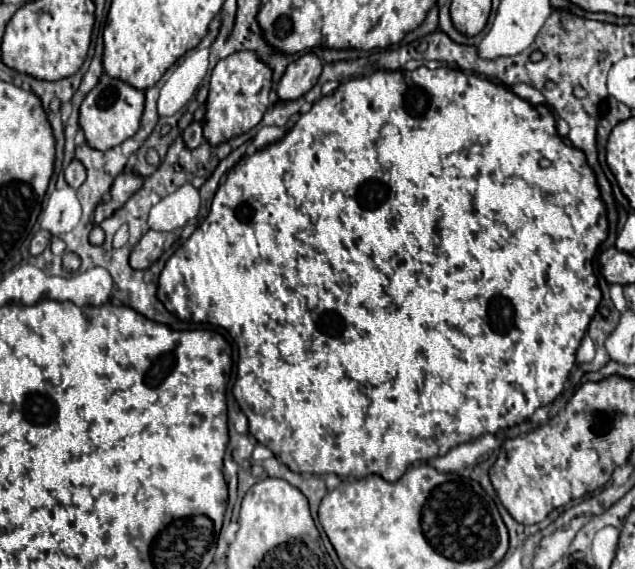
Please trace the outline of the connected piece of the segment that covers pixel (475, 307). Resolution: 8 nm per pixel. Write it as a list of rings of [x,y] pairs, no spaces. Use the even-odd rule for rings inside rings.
[[[419,67],[415,71],[375,71],[371,77],[351,79],[343,83],[331,97],[321,97],[313,103],[311,111],[301,115],[295,123],[295,127],[279,141],[271,143],[269,147],[257,151],[255,155],[245,155],[225,177],[225,181],[219,185],[211,211],[207,219],[197,227],[197,231],[177,247],[177,251],[171,255],[171,259],[165,263],[165,269],[159,277],[157,287],[157,299],[167,307],[171,315],[175,315],[181,321],[187,323],[209,323],[215,327],[225,329],[233,341],[239,347],[239,373],[237,381],[233,385],[233,395],[237,403],[241,405],[241,411],[247,415],[249,421],[249,433],[267,449],[273,451],[277,459],[281,459],[293,473],[311,473],[311,475],[329,475],[335,473],[339,477],[353,477],[363,479],[369,475],[379,475],[385,481],[399,481],[409,465],[417,461],[427,461],[433,457],[445,455],[449,449],[473,441],[485,433],[497,433],[499,429],[515,427],[529,419],[535,409],[549,405],[565,387],[565,381],[575,365],[575,351],[587,331],[587,325],[591,323],[591,317],[595,315],[595,309],[601,301],[601,289],[595,285],[595,273],[593,273],[593,257],[599,249],[599,243],[607,237],[607,213],[603,207],[603,201],[599,197],[597,181],[587,165],[585,155],[579,149],[573,149],[571,145],[563,143],[563,139],[555,131],[555,117],[549,107],[533,107],[531,103],[519,99],[515,93],[511,93],[509,87],[501,83],[487,81],[477,75],[469,75],[463,71],[455,71],[451,67],[437,67],[427,69]],[[539,159],[549,159],[551,167],[539,169]],[[553,175],[557,177],[557,193],[553,193]]]

